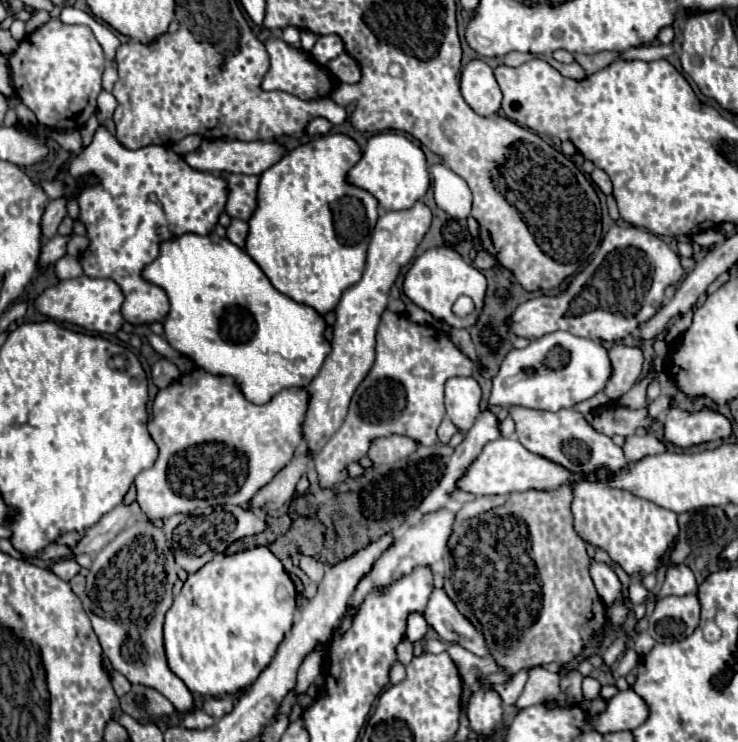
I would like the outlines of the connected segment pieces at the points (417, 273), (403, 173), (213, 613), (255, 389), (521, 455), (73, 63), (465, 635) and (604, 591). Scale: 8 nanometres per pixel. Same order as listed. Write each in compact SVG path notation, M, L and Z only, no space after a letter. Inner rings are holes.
M430 248L426 250L422 256L418 256L410 270L406 272L404 276L404 294L416 304L420 306L422 310L430 312L436 320L444 320L446 324L450 324L452 328L468 328L468 326L474 326L482 308L484 308L484 296L486 296L486 288L488 288L488 282L486 282L486 276L476 270L472 264L468 264L456 250L452 248ZM458 296L470 296L474 300L474 306L476 310L468 316L468 318L456 318L452 314L452 304L456 302Z
M382 132L374 134L362 154L362 160L348 172L348 180L370 194L374 194L382 208L386 210L404 210L414 206L430 188L428 162L418 144L414 144L404 134Z
M256 546L252 550L244 550L244 552L238 552L238 554L232 554L232 556L224 556L224 558L216 558L216 560L208 562L196 574L188 576L188 580L184 582L182 592L174 598L174 604L172 604L172 608L166 614L166 622L164 622L164 646L166 646L166 656L168 656L170 670L178 678L182 678L182 682L188 686L190 692L196 692L200 696L226 696L226 694L238 694L238 692L246 690L258 678L258 674L262 672L262 668L266 668L266 664L270 664L270 660L272 660L278 644L284 638L284 634L292 628L292 616L294 616L294 610L296 610L296 602L298 602L298 592L296 592L296 586L294 586L292 578L284 570L282 562L266 546Z
M184 234L162 242L160 256L146 266L144 278L164 288L170 298L170 312L164 320L164 338L168 344L210 374L234 376L244 396L254 404L266 404L284 388L304 388L310 384L330 352L330 342L324 338L324 316L278 292L262 268L242 248L216 234Z
M498 438L484 446L482 454L468 468L466 476L462 476L462 480L458 480L458 488L472 492L476 496L512 494L512 492L526 492L526 490L556 490L562 484L574 486L586 478L588 478L588 474L584 474L584 472L570 472L568 468L564 468L540 454L526 450L518 440Z
M60 20L46 22L26 36L20 48L8 56L14 90L36 114L38 122L52 130L82 128L96 112L96 98L102 90L104 56L98 40L86 26L66 26Z
M442 588L432 590L424 618L442 640L456 642L476 656L486 656L486 644L482 644L482 636L478 636L478 630L454 608L454 602Z
M592 562L590 564L590 576L592 576L594 586L596 586L596 590L598 590L604 604L614 604L614 602L624 600L622 582L608 564Z

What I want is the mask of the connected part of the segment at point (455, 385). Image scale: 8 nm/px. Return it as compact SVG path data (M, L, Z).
M474 378L446 382L446 416L458 430L470 430L480 414L480 386Z

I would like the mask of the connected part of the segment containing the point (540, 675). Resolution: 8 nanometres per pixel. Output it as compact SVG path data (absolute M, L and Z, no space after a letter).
M532 668L528 682L524 686L522 696L516 700L516 708L528 708L534 704L544 704L550 702L558 696L560 692L560 676L552 674L544 668Z

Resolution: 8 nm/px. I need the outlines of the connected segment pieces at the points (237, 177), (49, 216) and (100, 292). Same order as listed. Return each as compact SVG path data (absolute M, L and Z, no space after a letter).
M230 174L228 176L228 204L226 214L230 218L240 218L244 222L250 220L250 216L256 210L256 190L258 190L260 176L246 176L246 174Z
M52 200L48 202L44 216L42 216L42 240L48 242L50 238L56 236L58 224L62 222L62 218L66 216L66 200Z
M80 276L74 280L62 280L56 286L42 292L42 296L38 296L36 300L36 308L40 314L56 322L70 322L94 334L114 334L124 324L124 318L120 314L122 302L124 302L124 294L114 280Z

